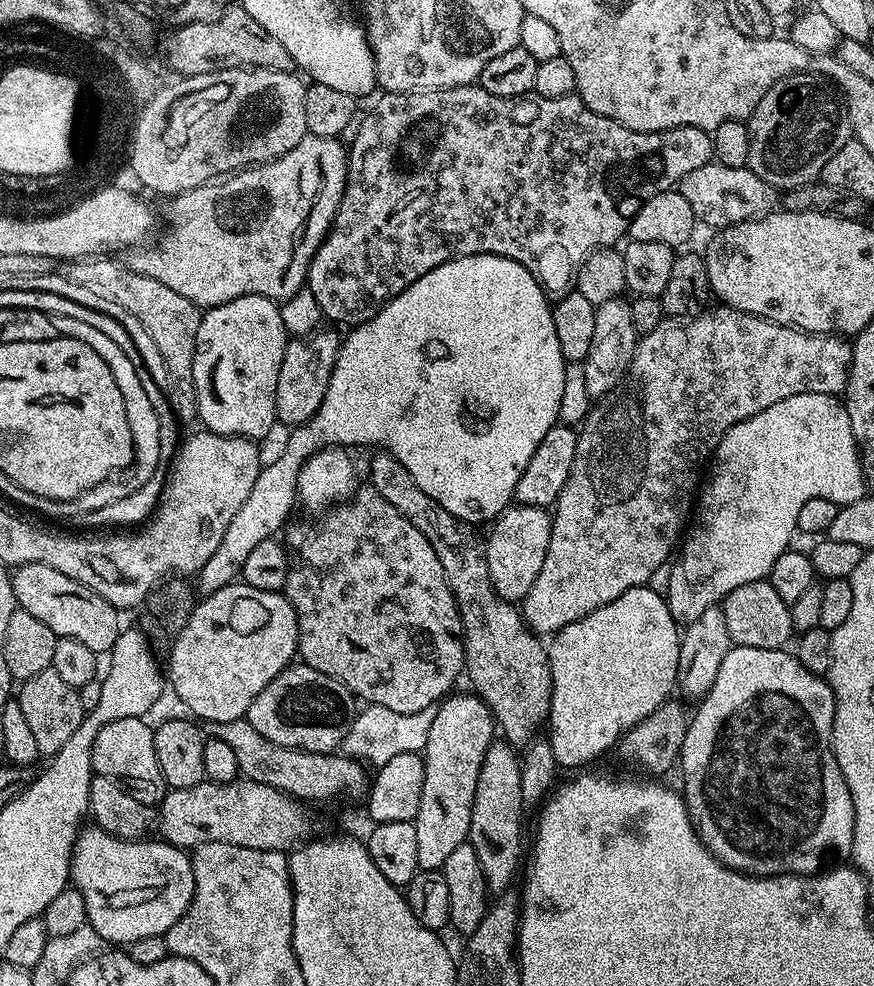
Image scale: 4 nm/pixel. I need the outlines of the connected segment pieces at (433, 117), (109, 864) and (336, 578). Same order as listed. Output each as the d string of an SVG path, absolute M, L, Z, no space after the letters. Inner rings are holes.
M474 83L457 88L436 88L432 92L389 92L381 97L373 106L372 113L361 122L360 129L352 140L352 149L348 152L348 177L344 180L344 193L336 208L336 221L333 222L328 237L316 244L316 253L312 255L308 267L306 287L310 294L314 294L314 302L318 302L321 317L325 321L333 320L336 324L364 324L374 318L377 308L384 307L388 301L402 294L406 286L418 282L422 274L430 274L430 270L456 256L494 254L510 258L526 266L526 270L530 270L532 277L549 297L565 296L573 291L580 263L599 248L613 247L617 243L615 240L625 235L626 216L620 213L619 208L623 200L628 200L631 196L647 198L659 192L667 192L670 188L668 180L679 182L686 178L686 174L690 174L690 170L698 170L698 166L706 166L714 160L711 135L700 128L678 126L665 132L635 132L590 110L576 94L566 98L542 98L529 94L507 100L491 96L479 83Z
M88 827L76 837L70 873L71 883L86 902L87 924L112 946L163 936L192 904L196 887L191 855L159 838L120 840L101 828Z
M371 486L357 487L351 500L345 500L343 504L327 509L317 520L320 521L316 525L292 522L286 528L287 547L295 555L297 552L301 562L304 563L298 565L297 568L296 565L289 567L288 577L282 589L284 595L288 597L290 606L294 606L294 614L298 618L299 659L314 670L342 681L352 691L353 697L365 705L386 706L387 709L406 716L427 713L428 707L431 709L433 705L443 701L453 691L452 683L459 676L461 679L464 672L464 623L460 617L454 594L444 576L442 562L438 562L438 554L434 554L434 546L426 542L426 534L422 534L418 526L414 526L402 513L394 510L394 506L390 506L390 502L386 502L386 498L382 498L382 494L378 494L378 490L374 490Z

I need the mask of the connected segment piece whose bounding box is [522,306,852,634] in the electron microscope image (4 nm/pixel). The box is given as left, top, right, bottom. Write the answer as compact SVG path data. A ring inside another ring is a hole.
M727 306L714 308L705 310L698 316L661 319L660 324L654 326L654 330L643 333L636 341L632 361L628 364L628 375L624 377L620 387L611 393L610 399L604 402L609 404L594 409L590 414L587 413L586 423L579 429L576 438L576 453L574 466L570 466L570 478L566 478L566 486L562 486L562 494L557 498L554 511L551 513L552 533L550 546L546 550L546 562L542 562L542 570L538 570L534 586L530 586L522 601L524 622L533 633L559 632L570 622L578 622L578 618L614 602L614 598L626 594L626 590L647 585L654 570L669 562L674 549L681 543L682 533L689 523L690 513L694 508L694 497L702 484L700 471L703 470L707 460L709 463L713 459L716 448L720 445L720 439L726 430L730 430L730 426L766 410L766 406L774 406L774 402L782 402L782 398L790 398L794 394L840 396L844 387L848 385L848 371L852 365L852 344L847 339L823 332L803 332L800 328L767 320L764 316L747 315L736 308Z

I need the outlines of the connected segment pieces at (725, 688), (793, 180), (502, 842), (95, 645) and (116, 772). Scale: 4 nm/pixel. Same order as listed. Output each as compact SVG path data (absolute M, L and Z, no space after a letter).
M733 646L726 658L722 658L722 666L718 669L718 678L714 678L714 686L710 686L708 695L695 708L688 722L686 738L682 742L678 772L684 775L684 805L688 807L698 838L710 850L710 854L714 854L714 858L722 861L727 868L743 872L745 876L814 876L825 866L839 861L836 859L840 852L844 858L851 857L854 842L854 802L842 778L842 770L832 753L832 723L836 699L825 677L816 676L806 670L806 666L798 662L795 654L784 648Z
M799 72L793 76L782 78L777 84L770 86L770 90L766 90L766 94L762 94L762 102L758 102L758 106L754 109L752 115L748 117L746 123L750 134L750 158L748 159L747 168L754 174L758 174L758 178L762 178L762 182L766 182L770 187L777 190L805 188L807 184L817 183L822 166L826 166L826 162L830 162L830 158L834 158L834 154L838 154L838 150L842 150L842 146L846 146L846 142L853 139L850 118L847 110L844 109L844 101L836 85L832 83L829 77L817 76L815 72Z
M493 742L482 758L478 786L474 790L474 810L470 814L467 843L476 852L476 861L484 875L489 893L503 894L513 887L512 878L520 858L520 831L524 828L526 806L522 802L521 757L507 742Z
M21 564L11 573L11 578L18 607L26 610L26 614L34 614L38 622L50 626L55 636L74 638L74 642L82 642L98 654L111 653L122 631L121 613L113 604L106 602L102 594L41 564Z
M135 716L110 722L98 730L92 747L92 770L97 776L109 776L111 780L125 785L141 784L152 791L151 799L159 802L164 799L166 785L164 775L158 766L158 754L154 754L153 725L147 719Z

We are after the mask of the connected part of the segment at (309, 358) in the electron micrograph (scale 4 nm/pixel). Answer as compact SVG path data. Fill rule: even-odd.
M317 330L303 338L289 339L282 354L282 370L278 370L276 387L276 418L281 425L299 426L312 419L326 398L326 386L330 386L330 374L338 358L342 339L341 333Z

